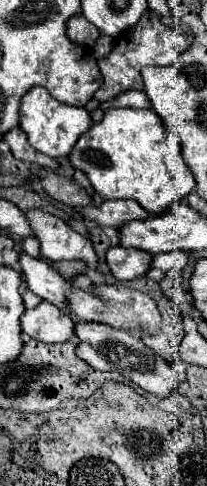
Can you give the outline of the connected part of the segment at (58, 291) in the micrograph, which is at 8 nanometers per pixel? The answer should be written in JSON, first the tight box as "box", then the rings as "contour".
{"box":[21,253,73,311],"contour":[[[21,253],[21,269],[27,281],[27,287],[43,297],[45,301],[57,305],[61,311],[65,309],[65,297],[67,293],[73,291],[73,283],[69,279],[65,279],[51,263],[33,259],[25,253]]]}

